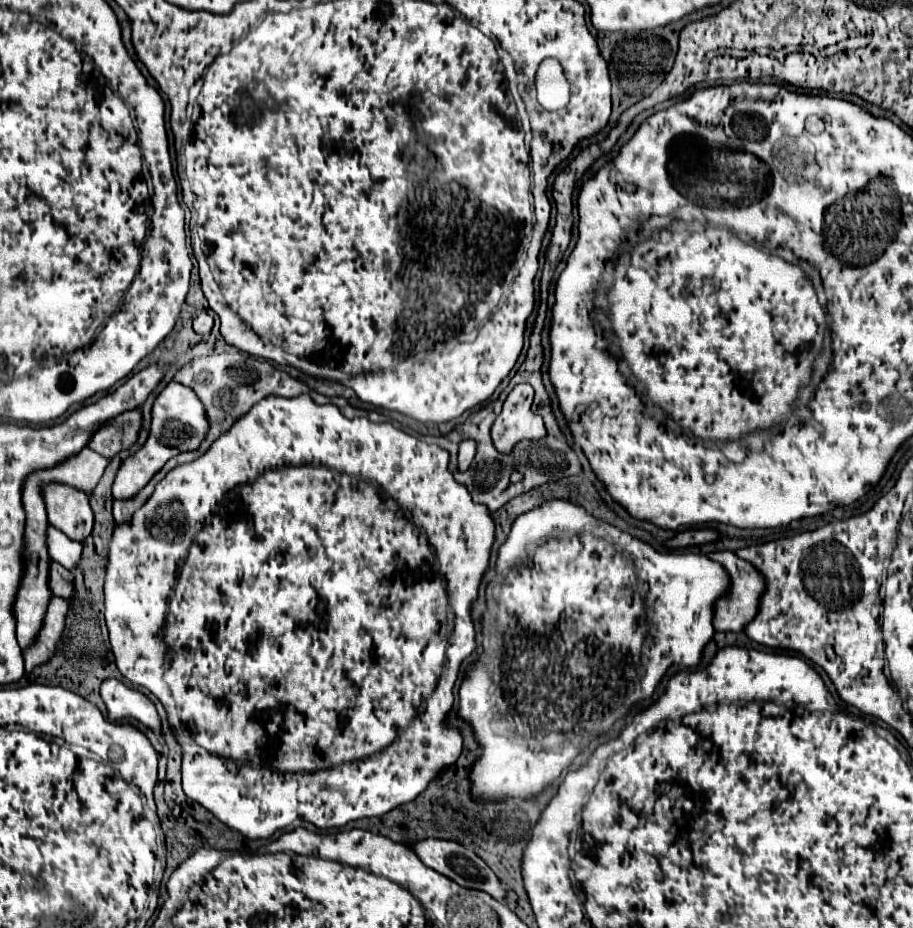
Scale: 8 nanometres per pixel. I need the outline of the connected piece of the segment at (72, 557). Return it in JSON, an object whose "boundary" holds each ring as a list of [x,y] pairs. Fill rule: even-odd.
{"boundary":[[[50,526],[48,532],[48,550],[50,558],[68,570],[74,570],[82,556],[82,544],[70,540],[60,530],[54,530],[54,526]]]}

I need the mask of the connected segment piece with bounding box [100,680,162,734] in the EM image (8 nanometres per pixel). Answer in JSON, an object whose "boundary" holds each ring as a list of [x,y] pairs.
{"boundary":[[[106,680],[100,688],[100,694],[108,708],[110,720],[134,718],[142,722],[146,728],[160,734],[160,728],[162,728],[160,716],[156,712],[154,702],[146,694],[128,688],[118,680]]]}

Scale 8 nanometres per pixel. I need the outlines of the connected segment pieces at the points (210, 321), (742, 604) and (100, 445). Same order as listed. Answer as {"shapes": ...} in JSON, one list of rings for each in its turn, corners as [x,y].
{"shapes":[[[[200,314],[200,316],[194,320],[194,330],[196,330],[198,334],[210,332],[212,326],[214,326],[214,318],[212,318],[210,314]]],[[[722,550],[722,552],[714,552],[710,554],[712,560],[720,562],[728,574],[730,574],[730,580],[732,580],[732,588],[730,588],[730,594],[726,598],[720,598],[720,602],[716,604],[716,616],[714,616],[714,628],[718,632],[744,632],[744,628],[754,620],[754,616],[758,614],[758,604],[760,604],[760,598],[766,590],[766,580],[764,576],[746,560],[738,558],[734,552],[730,550]]],[[[140,408],[128,410],[112,418],[110,422],[102,424],[100,430],[94,434],[94,438],[90,440],[90,448],[94,448],[94,452],[106,458],[114,458],[118,452],[128,450],[138,440],[140,430],[142,430],[142,410]]]]}

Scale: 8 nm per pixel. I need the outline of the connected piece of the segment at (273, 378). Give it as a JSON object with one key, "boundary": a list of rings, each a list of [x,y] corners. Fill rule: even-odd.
{"boundary":[[[224,352],[224,354],[218,354],[218,356],[196,358],[190,364],[186,364],[174,376],[174,380],[194,388],[198,392],[198,396],[202,398],[202,402],[206,404],[206,410],[208,410],[208,416],[210,416],[210,432],[208,432],[206,440],[202,442],[202,446],[198,450],[184,452],[182,454],[182,464],[200,458],[214,444],[214,440],[220,434],[228,432],[232,428],[232,424],[240,416],[244,416],[262,398],[268,398],[268,396],[294,398],[294,396],[306,394],[306,384],[290,378],[286,372],[280,372],[280,370],[272,368],[266,360],[258,360],[258,358],[242,354],[242,352],[234,352],[234,354]]]}

